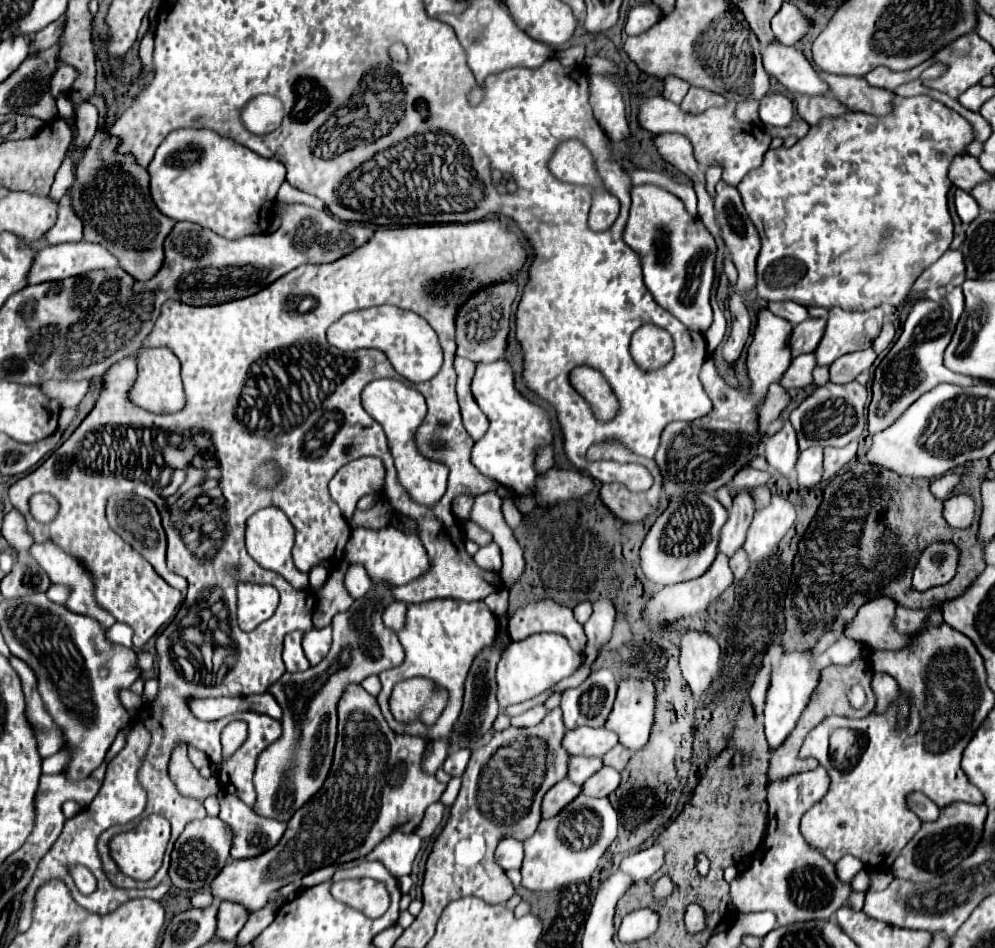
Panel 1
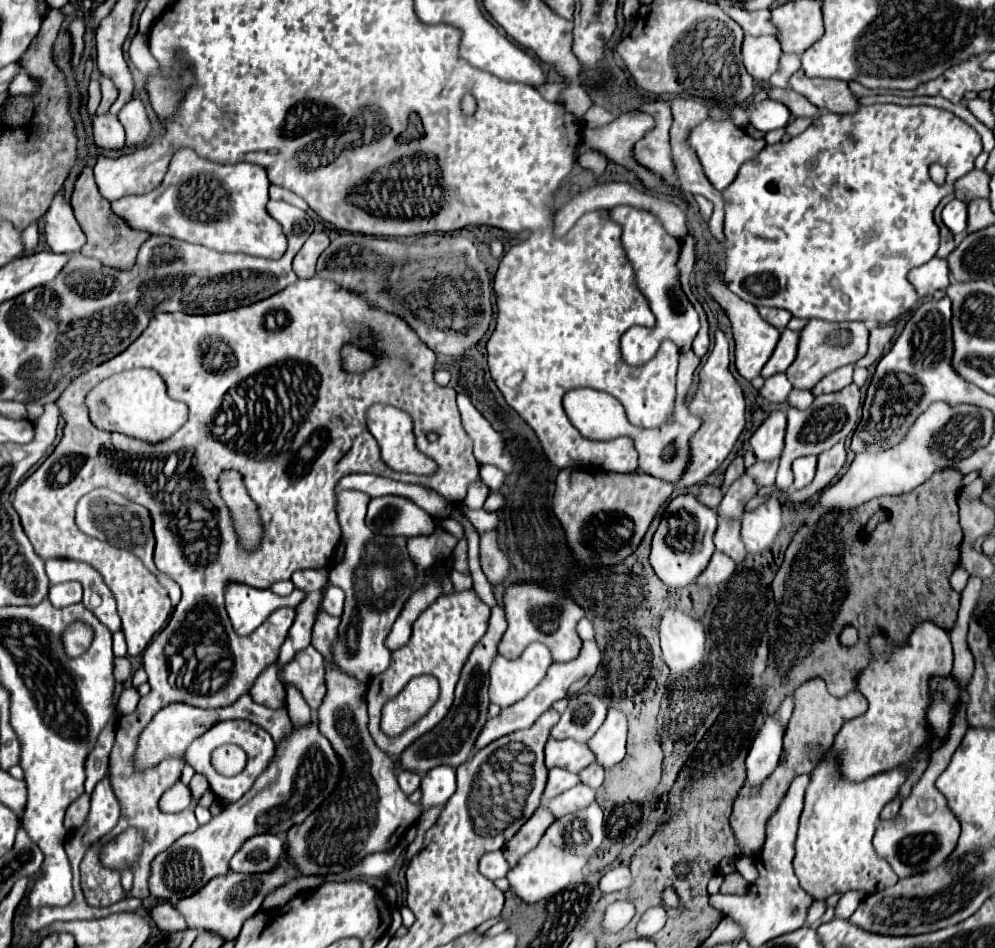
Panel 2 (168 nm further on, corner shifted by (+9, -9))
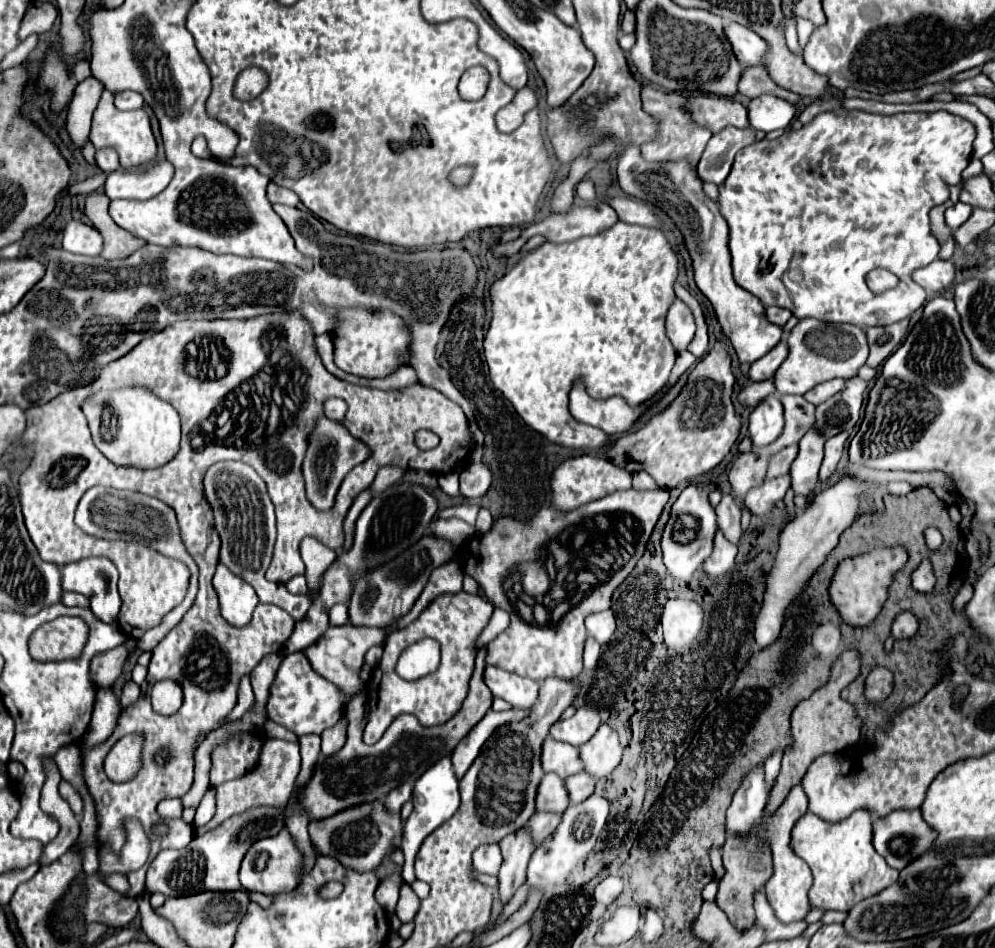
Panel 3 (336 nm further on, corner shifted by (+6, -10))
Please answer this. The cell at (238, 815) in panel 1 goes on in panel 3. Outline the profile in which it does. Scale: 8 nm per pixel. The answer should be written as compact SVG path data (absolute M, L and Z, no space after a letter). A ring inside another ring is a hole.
M284 828L278 832L278 836L270 836L264 840L258 840L254 848L250 848L242 860L240 866L240 882L246 890L252 892L262 892L262 894L280 894L280 892L290 892L298 886L298 870L300 870L302 856L296 850L288 830Z

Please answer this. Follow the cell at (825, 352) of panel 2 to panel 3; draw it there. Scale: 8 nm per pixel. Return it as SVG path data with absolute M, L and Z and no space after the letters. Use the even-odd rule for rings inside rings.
M816 318L800 320L788 338L790 356L774 374L774 384L780 394L806 394L816 384L832 378L854 378L858 368L868 358L866 332L854 324L832 324Z

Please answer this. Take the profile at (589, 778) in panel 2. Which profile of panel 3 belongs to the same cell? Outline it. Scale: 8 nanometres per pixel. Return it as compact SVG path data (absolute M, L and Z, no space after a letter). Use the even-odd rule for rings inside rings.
M580 772L580 774L566 778L566 788L570 792L570 804L580 804L588 796L592 796L594 786L596 786L596 778L590 776L588 772Z

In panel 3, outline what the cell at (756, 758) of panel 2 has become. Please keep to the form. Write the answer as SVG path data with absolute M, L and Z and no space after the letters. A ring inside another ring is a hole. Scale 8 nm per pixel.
M764 764L754 766L734 792L732 804L726 812L726 828L732 834L744 836L762 816L768 800L768 784L764 778Z

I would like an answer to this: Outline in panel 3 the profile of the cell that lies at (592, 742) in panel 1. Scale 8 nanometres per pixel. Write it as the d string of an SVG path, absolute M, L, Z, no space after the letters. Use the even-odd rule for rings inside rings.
M546 738L542 746L542 768L544 772L556 772L562 778L578 774L584 770L580 760L580 750L572 744Z

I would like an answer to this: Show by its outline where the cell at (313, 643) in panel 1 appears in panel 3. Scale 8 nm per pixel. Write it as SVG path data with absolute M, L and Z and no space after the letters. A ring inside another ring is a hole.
M302 652L288 654L276 674L276 680L270 688L270 700L268 700L268 720L282 724L284 728L292 730L294 734L320 734L324 728L330 728L336 724L336 720L342 716L344 700L338 688L330 684L326 678L314 672L308 658L302 656Z

